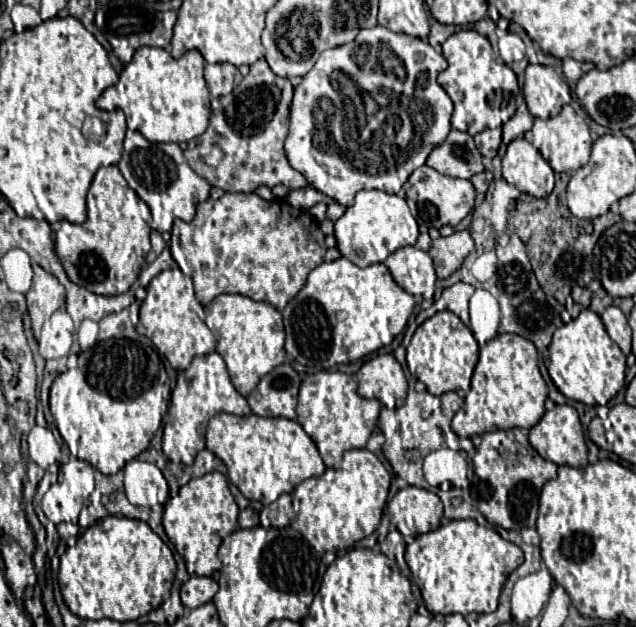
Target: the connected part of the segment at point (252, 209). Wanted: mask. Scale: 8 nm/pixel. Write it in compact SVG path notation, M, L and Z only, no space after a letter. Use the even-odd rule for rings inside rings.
M225 193L225 195L223 195L221 199L217 199L217 201L207 199L205 203L201 203L201 205L197 207L197 215L195 215L195 219L193 219L191 223L179 221L179 219L173 223L169 249L171 249L173 259L175 259L177 265L181 267L181 271L183 271L185 275L191 275L193 285L195 285L195 295L197 295L197 299L199 299L201 305L207 305L211 299L215 299L215 297L221 295L221 293L239 293L239 295L251 297L253 301L269 303L269 305L273 305L273 307L279 309L279 311L283 311L285 305L287 305L287 303L289 303L289 301L291 301L291 299L303 289L309 271L315 269L317 265L321 265L321 263L325 261L325 253L327 253L327 247L325 247L325 235L323 235L323 231L319 229L319 223L317 223L307 211L303 211L303 209L295 209L295 207L291 207L291 205L285 203L285 201L265 201L265 199L261 199L257 193ZM273 205L275 205L279 211L267 211L267 209L271 209Z

